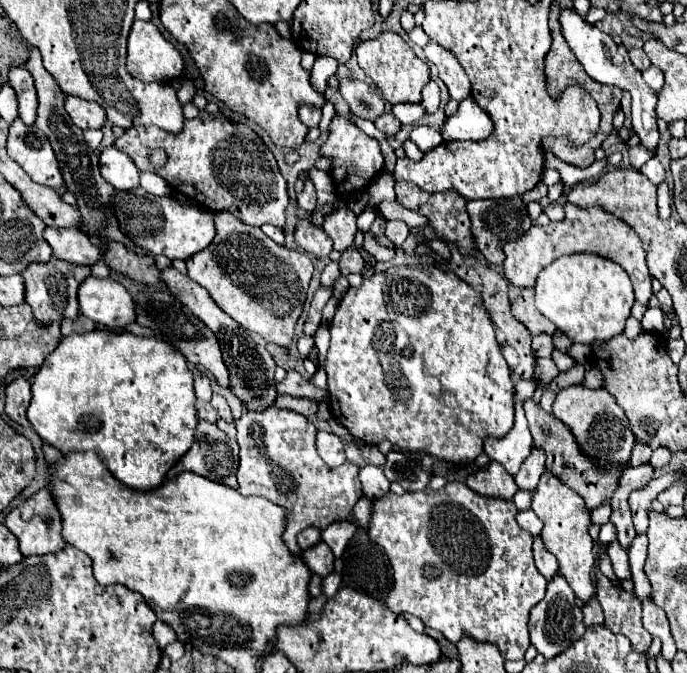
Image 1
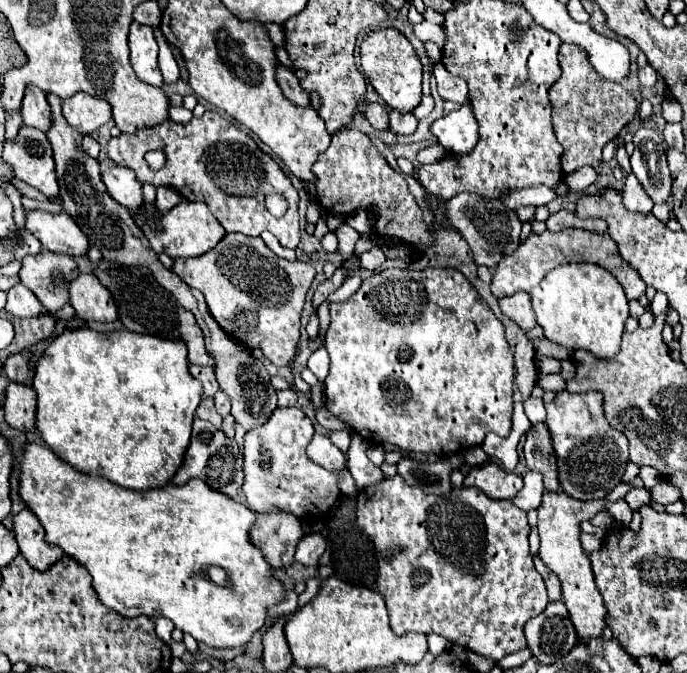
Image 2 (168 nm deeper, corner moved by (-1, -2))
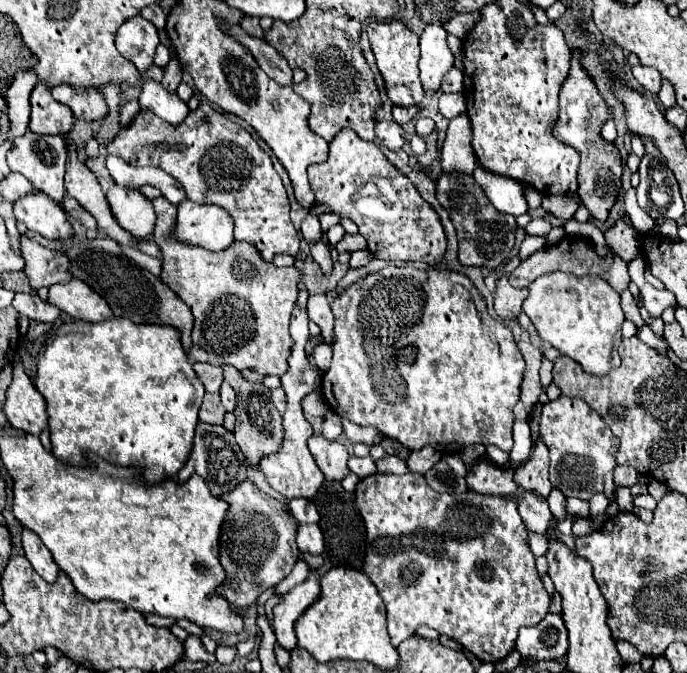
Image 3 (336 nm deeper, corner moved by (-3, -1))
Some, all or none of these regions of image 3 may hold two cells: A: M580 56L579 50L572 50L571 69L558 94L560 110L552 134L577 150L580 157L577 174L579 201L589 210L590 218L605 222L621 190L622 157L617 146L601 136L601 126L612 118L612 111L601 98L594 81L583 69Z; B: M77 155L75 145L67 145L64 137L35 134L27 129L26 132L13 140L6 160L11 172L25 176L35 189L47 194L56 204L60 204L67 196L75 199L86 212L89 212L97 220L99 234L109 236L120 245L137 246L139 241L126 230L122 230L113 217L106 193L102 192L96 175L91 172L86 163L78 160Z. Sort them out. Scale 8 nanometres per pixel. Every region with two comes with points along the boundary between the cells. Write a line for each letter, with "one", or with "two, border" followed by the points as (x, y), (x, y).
A: one
B: two, border (67, 145), (67, 160), (63, 176), (63, 184), (67, 195)

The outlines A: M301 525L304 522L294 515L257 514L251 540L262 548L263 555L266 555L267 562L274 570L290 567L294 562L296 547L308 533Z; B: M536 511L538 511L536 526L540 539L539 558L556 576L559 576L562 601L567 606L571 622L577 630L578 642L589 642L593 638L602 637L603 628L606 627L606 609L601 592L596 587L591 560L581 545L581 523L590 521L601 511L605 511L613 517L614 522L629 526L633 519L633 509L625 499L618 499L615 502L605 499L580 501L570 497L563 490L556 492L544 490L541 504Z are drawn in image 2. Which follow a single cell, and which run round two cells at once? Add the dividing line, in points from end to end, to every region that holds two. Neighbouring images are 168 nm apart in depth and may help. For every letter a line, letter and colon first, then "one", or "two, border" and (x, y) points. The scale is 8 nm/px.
A: one
B: one

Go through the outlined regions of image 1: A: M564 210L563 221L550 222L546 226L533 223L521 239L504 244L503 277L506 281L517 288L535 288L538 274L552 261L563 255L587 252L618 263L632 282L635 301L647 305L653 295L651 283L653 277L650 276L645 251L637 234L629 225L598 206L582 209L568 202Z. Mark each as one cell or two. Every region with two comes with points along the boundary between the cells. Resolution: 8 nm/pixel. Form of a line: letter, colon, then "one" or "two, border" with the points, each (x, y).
A: one

